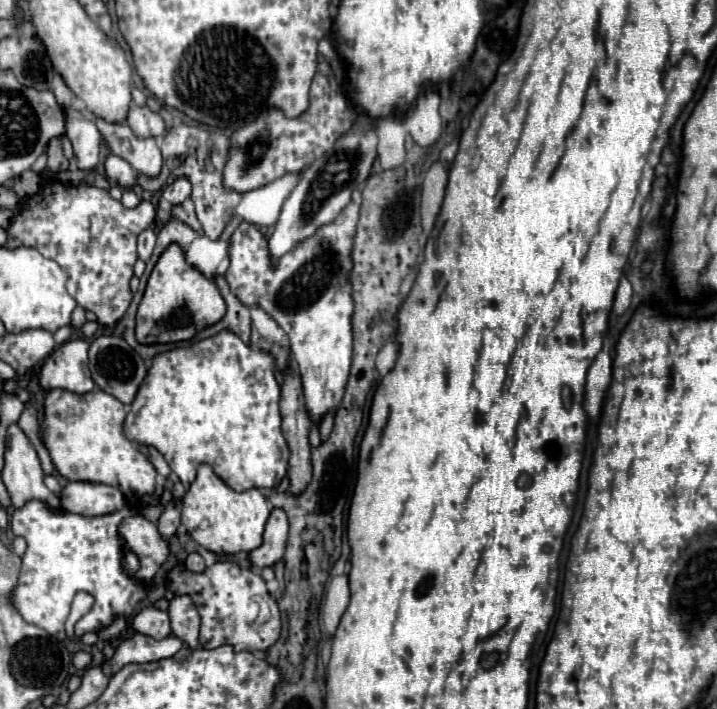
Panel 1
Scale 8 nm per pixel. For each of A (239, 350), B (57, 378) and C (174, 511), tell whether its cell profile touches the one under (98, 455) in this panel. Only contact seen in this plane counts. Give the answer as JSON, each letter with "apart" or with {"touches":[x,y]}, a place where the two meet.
{"A":{"touches":[123,429]},"B":{"touches":[72,391]},"C":"apart"}

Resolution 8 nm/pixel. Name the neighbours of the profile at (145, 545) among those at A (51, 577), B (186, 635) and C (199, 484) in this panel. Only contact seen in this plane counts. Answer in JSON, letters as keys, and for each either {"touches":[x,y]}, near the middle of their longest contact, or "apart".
{"A":{"touches":[119,528]},"B":"apart","C":"apart"}

